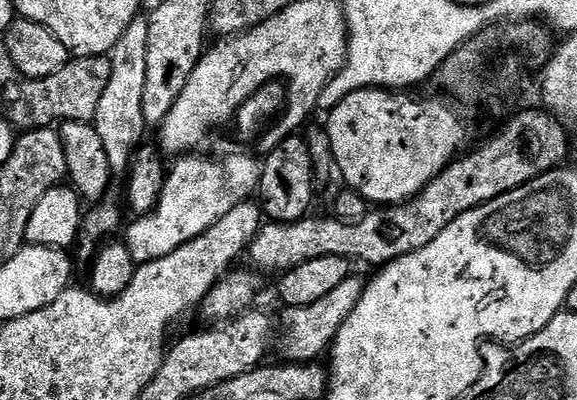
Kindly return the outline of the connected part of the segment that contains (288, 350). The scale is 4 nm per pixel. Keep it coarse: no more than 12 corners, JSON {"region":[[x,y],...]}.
{"region":[[363,278],[324,299],[286,309],[276,349],[290,363],[317,362],[352,315]]}

